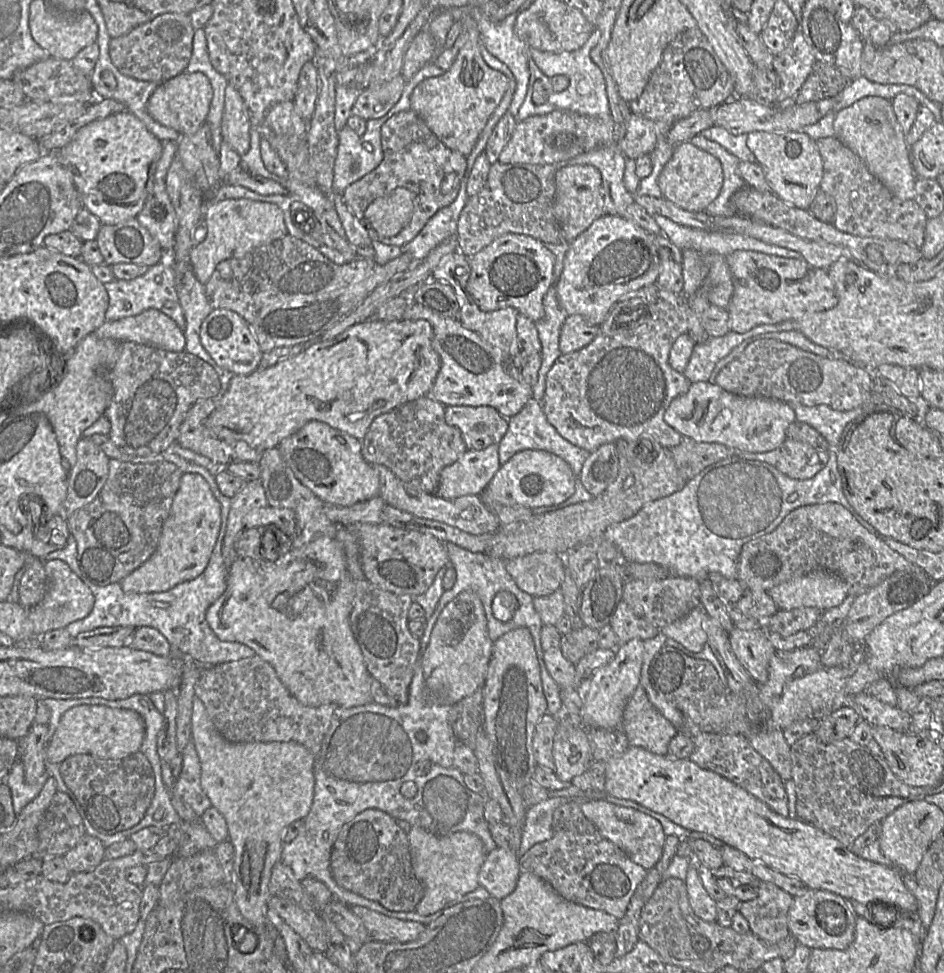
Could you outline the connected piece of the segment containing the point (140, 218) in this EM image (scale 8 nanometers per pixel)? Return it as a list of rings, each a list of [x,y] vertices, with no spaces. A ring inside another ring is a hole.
[[[153,180],[152,190],[136,219],[162,247],[165,253],[162,261],[171,263],[177,217],[166,192],[165,181]]]

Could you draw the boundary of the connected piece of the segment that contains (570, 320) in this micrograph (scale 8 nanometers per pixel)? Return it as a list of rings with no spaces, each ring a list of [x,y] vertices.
[[[581,315],[567,316],[560,332],[561,354],[582,349],[593,341],[598,332],[599,326],[589,324]]]

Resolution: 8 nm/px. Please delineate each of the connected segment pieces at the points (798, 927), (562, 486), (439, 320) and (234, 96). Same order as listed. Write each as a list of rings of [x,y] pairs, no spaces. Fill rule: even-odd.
[[[808,888],[803,894],[793,897],[788,912],[788,927],[790,935],[810,949],[845,950],[854,940],[856,917],[850,902],[842,896]]]
[[[524,450],[513,455],[484,489],[496,502],[534,509],[565,502],[576,490],[578,478],[560,457],[542,450]]]
[[[412,302],[406,308],[403,320],[426,320],[433,328],[432,345],[440,357],[441,368],[426,396],[446,407],[493,407],[507,419],[518,414],[532,399],[533,387],[524,383],[518,374],[509,373],[500,359],[499,351],[479,334],[466,329],[458,319],[441,317]]]
[[[228,83],[221,125],[222,140],[242,157],[250,149],[251,129],[242,96]]]

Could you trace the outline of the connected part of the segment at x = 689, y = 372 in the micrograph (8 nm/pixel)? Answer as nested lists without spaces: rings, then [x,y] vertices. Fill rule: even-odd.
[[[785,321],[778,324],[759,325],[745,333],[729,331],[720,337],[708,337],[703,343],[695,345],[683,375],[691,383],[708,382],[717,362],[745,339],[765,333],[793,331],[796,328],[794,321]]]

